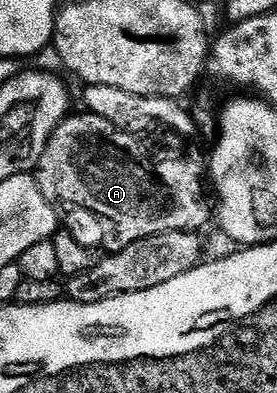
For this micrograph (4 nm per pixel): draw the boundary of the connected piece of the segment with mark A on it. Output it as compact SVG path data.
M81 112L81 114L73 113L65 118L62 124L58 124L58 128L50 136L50 140L46 144L46 152L42 152L40 162L36 165L34 177L40 186L42 196L48 202L53 204L61 204L65 202L68 206L77 206L80 210L85 210L88 214L93 214L96 218L101 218L104 222L112 225L112 230L108 230L104 234L103 249L108 252L115 252L126 248L134 240L142 240L146 236L154 236L162 232L170 232L171 230L191 230L193 232L203 231L203 226L210 222L210 198L204 195L202 187L196 183L196 162L192 158L163 158L160 154L152 154L149 158L144 158L144 150L140 146L136 146L132 150L132 138L128 134L123 134L123 129L117 128L115 125L109 124L106 119L97 114Z

